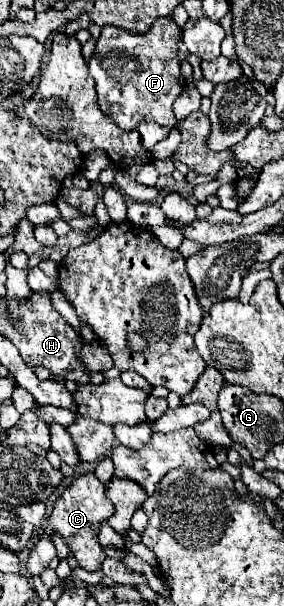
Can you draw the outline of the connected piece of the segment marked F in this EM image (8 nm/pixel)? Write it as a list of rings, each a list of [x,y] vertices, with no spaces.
[[[157,18],[151,30],[143,36],[129,34],[115,26],[101,28],[101,36],[89,60],[89,74],[97,82],[99,108],[121,130],[135,130],[143,120],[157,122],[165,128],[173,128],[177,124],[173,102],[185,90],[181,62],[177,56],[177,44],[183,38],[181,34],[183,30],[179,24],[169,18]]]

